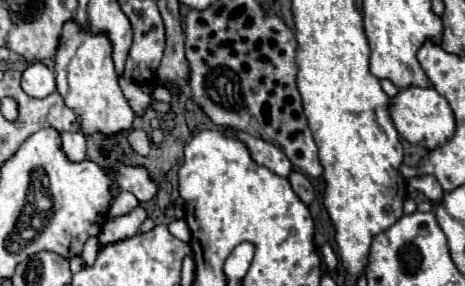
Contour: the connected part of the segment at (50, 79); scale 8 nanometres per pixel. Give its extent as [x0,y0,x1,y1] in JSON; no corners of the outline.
[21,63,55,99]

